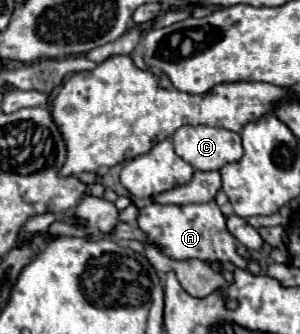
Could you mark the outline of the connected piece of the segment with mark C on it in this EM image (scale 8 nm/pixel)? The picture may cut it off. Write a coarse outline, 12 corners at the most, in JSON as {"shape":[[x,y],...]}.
{"shape":[[183,125],[175,153],[199,171],[219,171],[243,157],[241,135]]}

